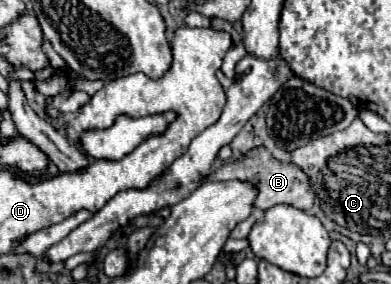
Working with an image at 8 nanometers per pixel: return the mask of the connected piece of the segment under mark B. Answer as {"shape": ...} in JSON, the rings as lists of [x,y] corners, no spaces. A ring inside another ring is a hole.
{"shape":[[[254,147],[250,149],[240,161],[228,161],[222,169],[216,169],[208,181],[230,181],[230,179],[242,179],[242,181],[254,181],[258,183],[258,197],[254,207],[266,211],[268,207],[274,207],[278,203],[290,203],[302,211],[310,209],[318,195],[312,191],[312,185],[308,181],[308,175],[290,161],[280,161],[272,157],[272,153],[266,147]]]}

